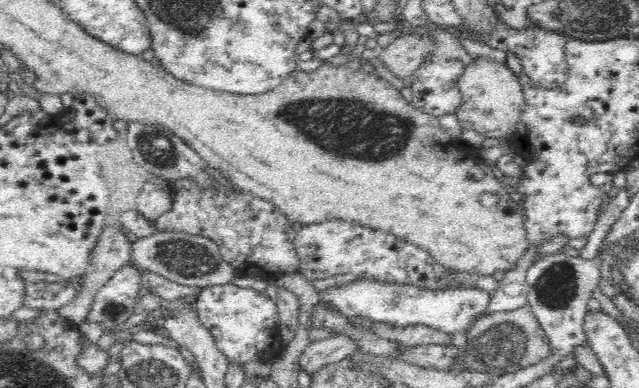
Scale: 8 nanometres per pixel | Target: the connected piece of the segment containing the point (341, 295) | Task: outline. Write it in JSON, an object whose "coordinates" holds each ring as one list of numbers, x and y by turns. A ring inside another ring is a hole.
{"coordinates":[[361,279,321,290,320,299,328,301,346,317,360,315,372,321,401,327,421,323,450,334,460,329,467,329,475,318,486,313,487,306,490,304,489,292,476,286,421,289,414,285]]}

